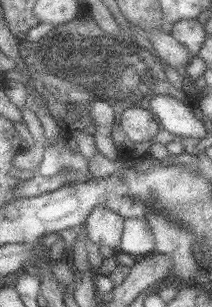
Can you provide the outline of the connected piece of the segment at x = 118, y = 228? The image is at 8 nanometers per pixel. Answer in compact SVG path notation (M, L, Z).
M98 205L86 217L86 228L90 239L99 247L108 245L118 251L124 230L124 217L112 209Z

